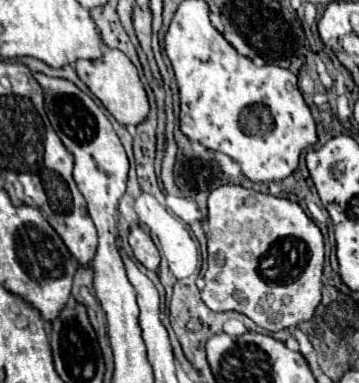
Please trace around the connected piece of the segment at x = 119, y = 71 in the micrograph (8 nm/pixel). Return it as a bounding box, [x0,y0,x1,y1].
[75,49,149,125]

